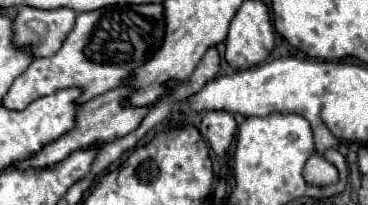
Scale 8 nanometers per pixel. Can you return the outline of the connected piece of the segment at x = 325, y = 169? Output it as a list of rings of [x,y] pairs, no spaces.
[[[312,155],[306,165],[304,177],[310,185],[328,185],[338,180],[338,172],[332,172],[333,166],[318,166],[318,163],[320,163],[320,155]]]

